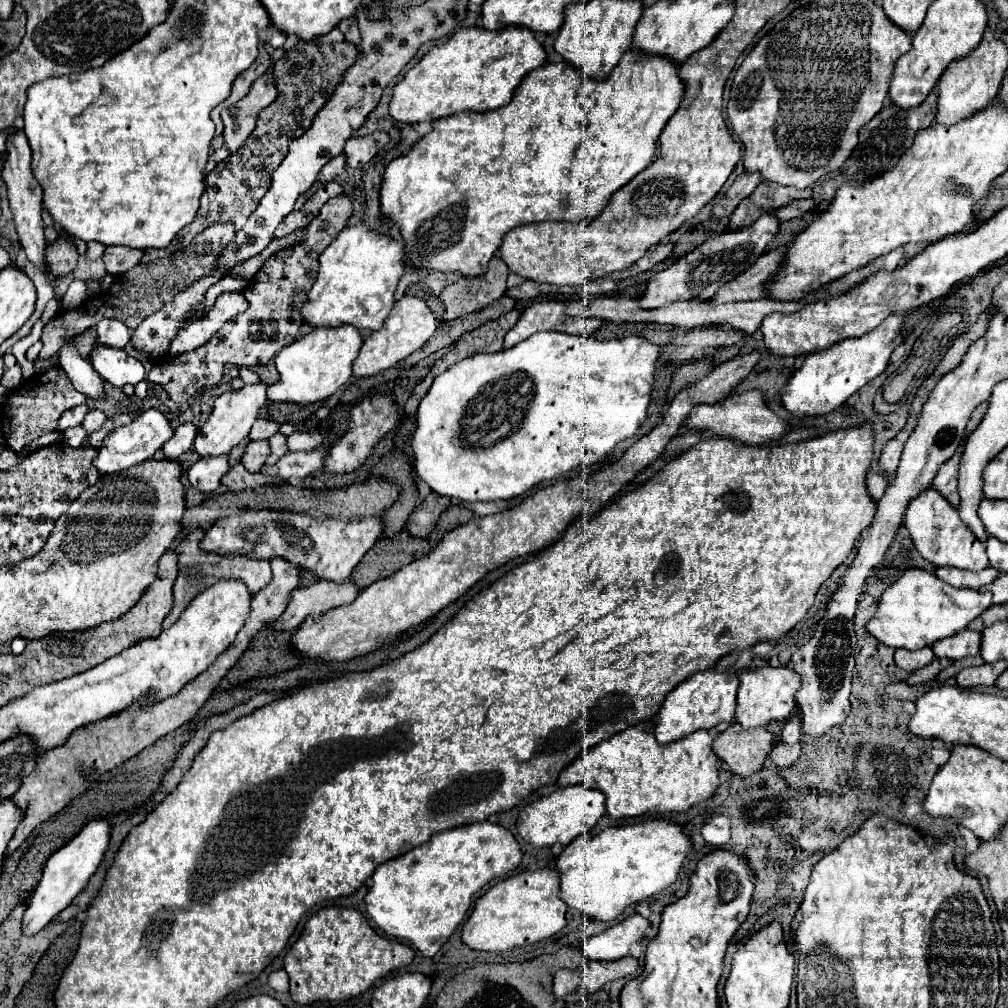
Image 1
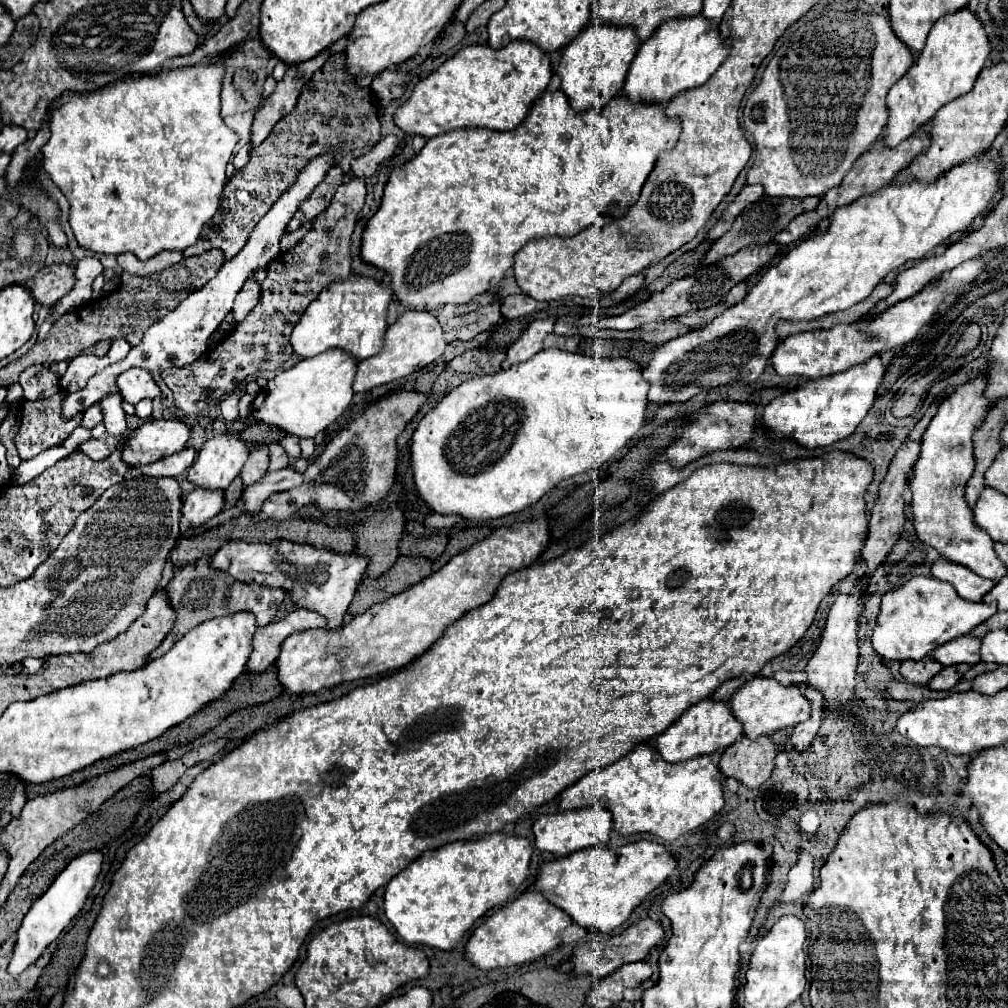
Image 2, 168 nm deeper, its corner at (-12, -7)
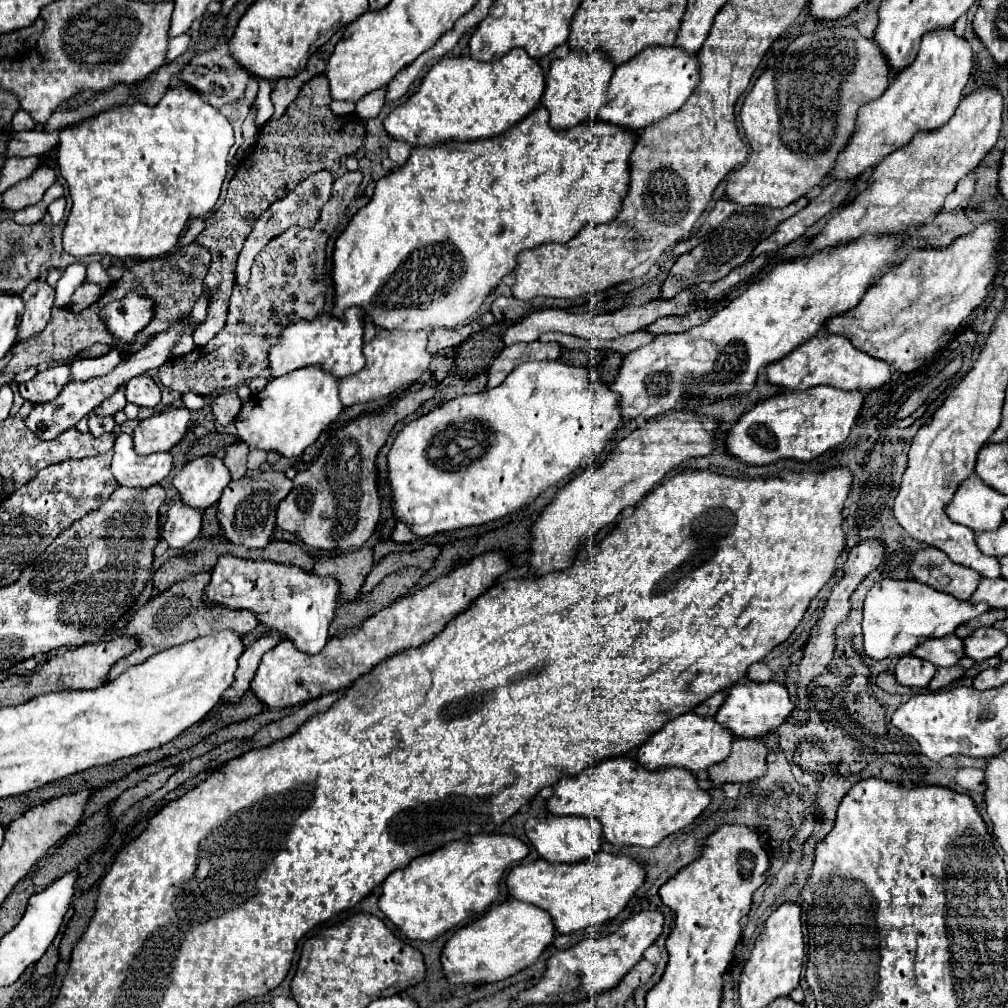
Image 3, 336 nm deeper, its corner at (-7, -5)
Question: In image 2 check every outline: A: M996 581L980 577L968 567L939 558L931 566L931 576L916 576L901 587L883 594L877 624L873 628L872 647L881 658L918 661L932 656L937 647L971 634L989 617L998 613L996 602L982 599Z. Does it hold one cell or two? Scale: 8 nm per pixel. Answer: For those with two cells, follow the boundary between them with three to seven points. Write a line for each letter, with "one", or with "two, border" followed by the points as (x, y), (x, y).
A: two, border (931, 576), (948, 582), (967, 600), (981, 600)

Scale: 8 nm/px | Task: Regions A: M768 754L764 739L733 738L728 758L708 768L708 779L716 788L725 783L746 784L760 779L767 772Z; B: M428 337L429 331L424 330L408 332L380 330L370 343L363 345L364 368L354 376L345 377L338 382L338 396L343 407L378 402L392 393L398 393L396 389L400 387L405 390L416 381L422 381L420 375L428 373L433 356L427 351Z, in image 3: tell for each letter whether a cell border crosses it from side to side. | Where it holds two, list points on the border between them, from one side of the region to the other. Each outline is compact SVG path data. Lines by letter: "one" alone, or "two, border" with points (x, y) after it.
A: one
B: one

